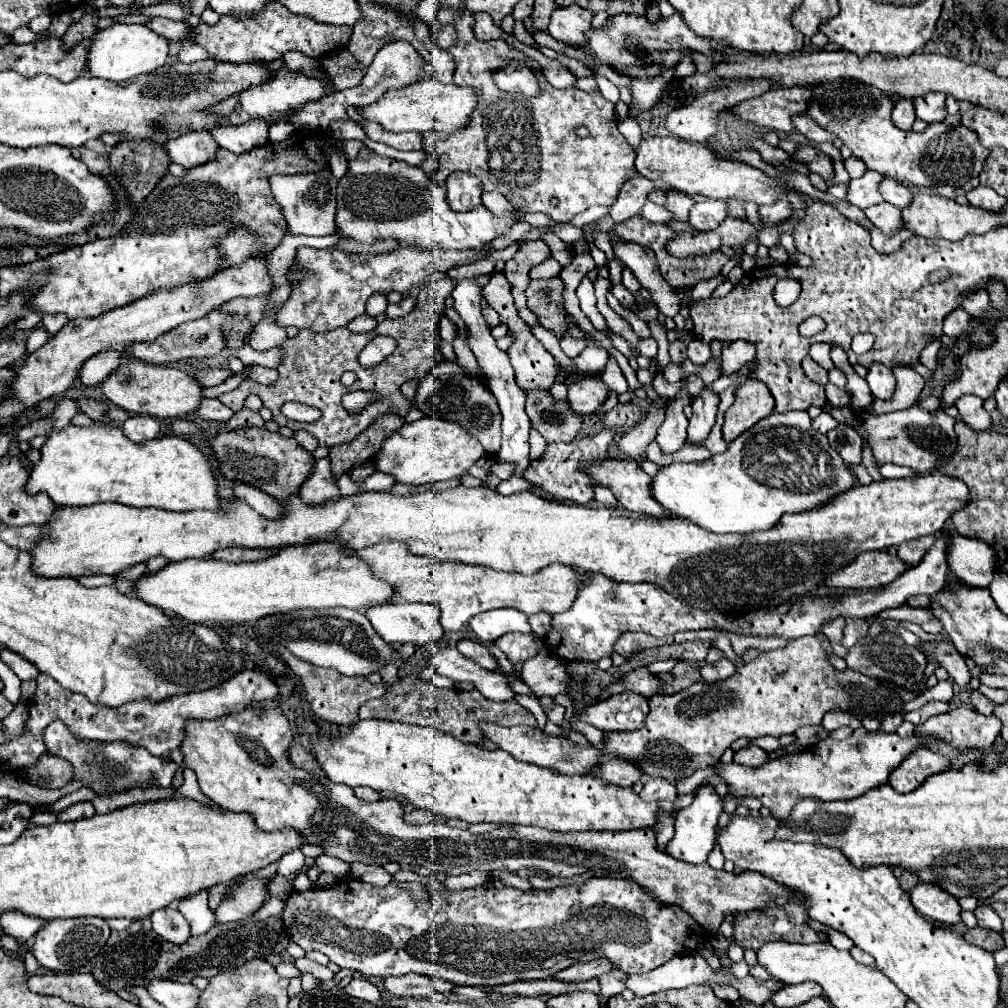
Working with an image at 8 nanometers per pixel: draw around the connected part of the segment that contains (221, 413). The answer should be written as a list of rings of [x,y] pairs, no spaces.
[[[206,398],[200,408],[196,410],[196,416],[200,416],[206,422],[228,422],[232,418],[232,410],[218,402],[218,398]]]

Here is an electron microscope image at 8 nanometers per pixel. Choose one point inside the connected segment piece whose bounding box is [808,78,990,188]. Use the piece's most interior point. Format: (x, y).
(944, 154)

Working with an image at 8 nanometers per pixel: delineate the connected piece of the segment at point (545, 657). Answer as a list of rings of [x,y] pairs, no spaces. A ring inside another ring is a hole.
[[[548,648],[524,662],[522,678],[536,696],[556,696],[568,692],[566,662],[554,658],[554,654]]]

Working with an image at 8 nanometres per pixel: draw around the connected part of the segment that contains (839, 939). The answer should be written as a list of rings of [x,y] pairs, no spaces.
[[[820,926],[818,930],[820,930],[820,932],[826,932],[829,943],[839,950],[849,951],[854,948],[854,942],[846,935],[838,934],[838,932],[834,932],[834,930],[828,930],[828,928],[824,928],[824,926]]]

